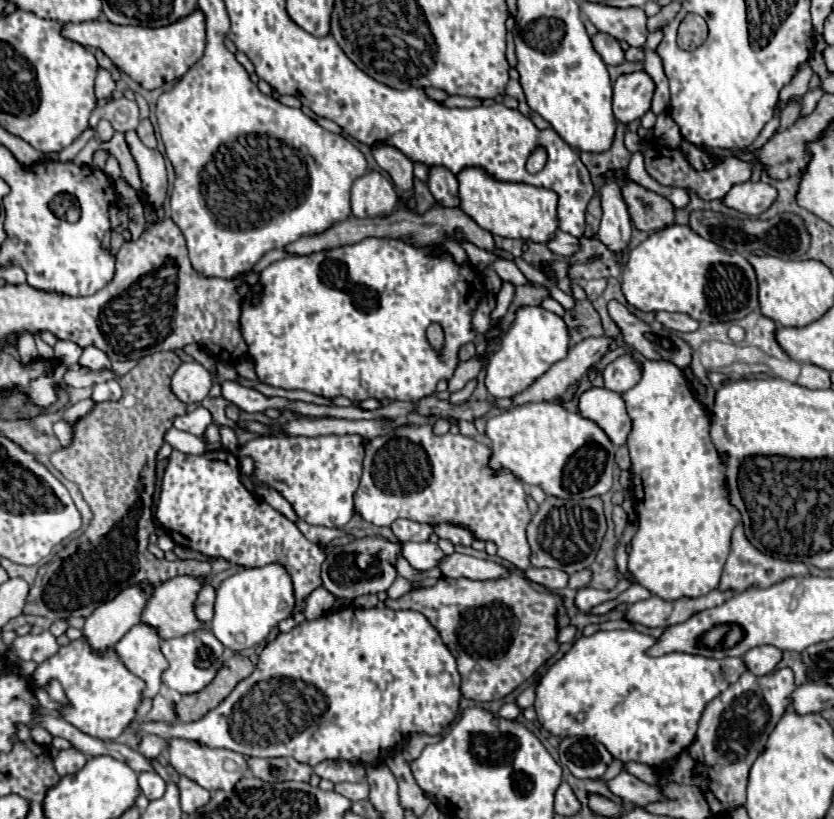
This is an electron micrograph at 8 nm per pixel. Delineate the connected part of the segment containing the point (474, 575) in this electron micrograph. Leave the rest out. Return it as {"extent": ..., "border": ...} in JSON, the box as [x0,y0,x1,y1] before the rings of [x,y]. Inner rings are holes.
{"extent":[439,552,509,580],"border":[[[453,552],[449,556],[445,556],[439,564],[443,576],[449,578],[471,578],[471,580],[491,580],[491,578],[505,578],[509,574],[509,570],[493,560],[479,560],[467,554],[459,554]]]}

